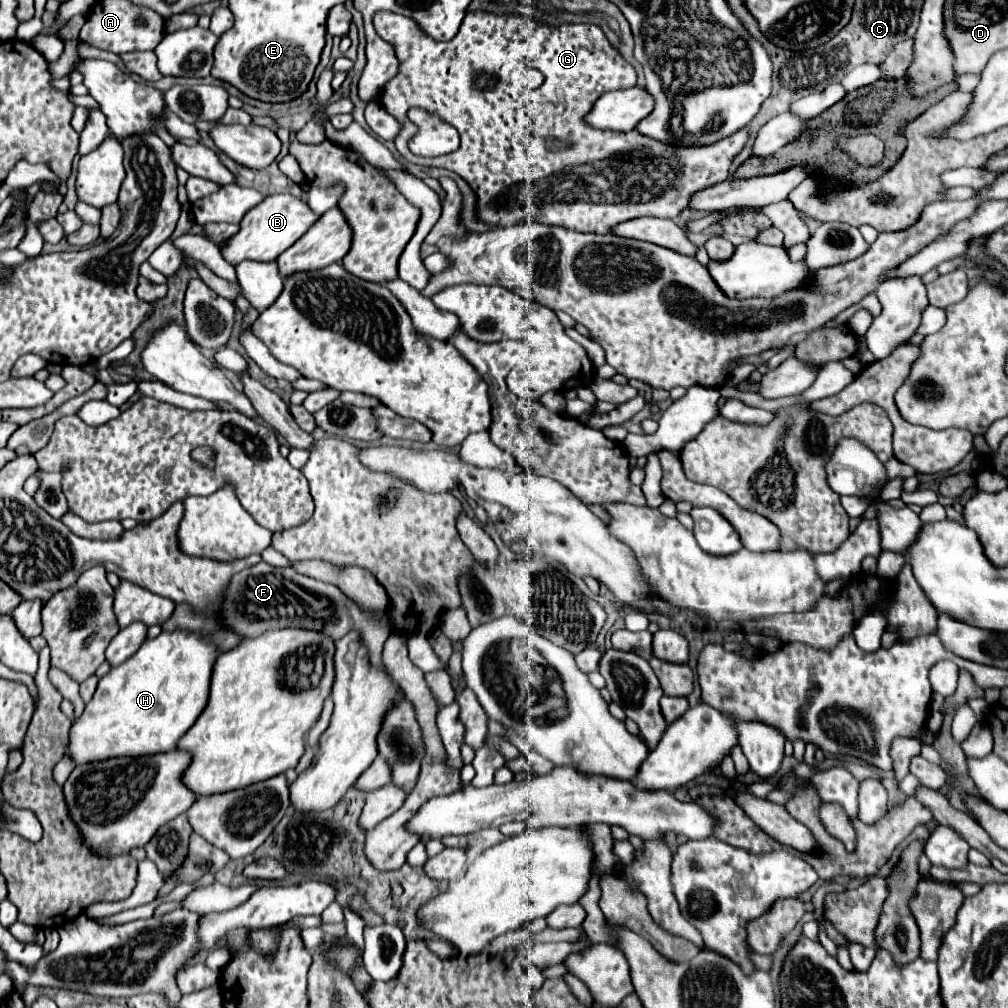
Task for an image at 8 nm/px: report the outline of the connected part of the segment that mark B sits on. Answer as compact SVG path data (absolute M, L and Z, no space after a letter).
M291 194L267 196L259 206L255 206L243 216L239 230L223 242L221 254L231 266L237 266L243 260L273 262L281 252L285 252L293 242L297 242L315 220L317 216L309 210L307 202L303 200L297 200Z

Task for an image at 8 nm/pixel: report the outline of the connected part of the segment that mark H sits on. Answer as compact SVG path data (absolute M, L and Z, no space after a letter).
M175 630L145 640L139 652L135 652L123 664L111 668L111 672L99 680L93 698L85 704L83 714L75 718L69 730L65 756L69 756L75 764L89 764L119 756L137 758L175 750L181 734L185 734L185 730L193 726L193 722L207 704L211 668L215 660L215 646L203 646L203 642L199 642L199 632Z

